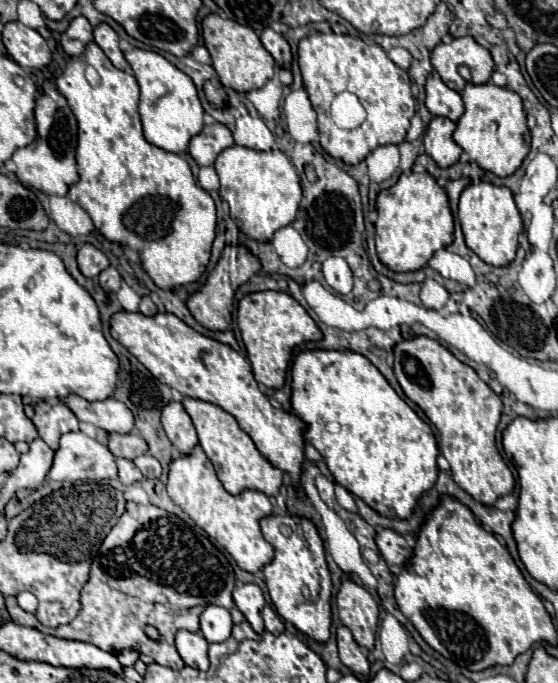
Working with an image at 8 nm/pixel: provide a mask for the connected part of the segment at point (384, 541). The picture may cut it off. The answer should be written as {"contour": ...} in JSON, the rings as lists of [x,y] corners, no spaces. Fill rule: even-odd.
{"contour":[[[379,528],[375,542],[377,542],[377,548],[387,564],[403,566],[411,558],[411,548],[409,548],[407,540],[401,534],[397,534],[395,530]]]}

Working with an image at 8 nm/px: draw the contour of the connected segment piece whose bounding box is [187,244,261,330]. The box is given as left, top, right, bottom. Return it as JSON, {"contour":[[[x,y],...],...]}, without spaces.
{"contour":[[[227,244],[221,252],[221,258],[217,262],[217,266],[211,270],[207,282],[193,292],[187,298],[187,308],[189,312],[195,316],[195,320],[209,328],[209,330],[227,330],[231,326],[231,310],[233,310],[233,294],[237,290],[239,284],[247,282],[251,276],[255,276],[261,270],[261,262],[255,254],[251,254],[251,250],[247,246],[241,244]]]}

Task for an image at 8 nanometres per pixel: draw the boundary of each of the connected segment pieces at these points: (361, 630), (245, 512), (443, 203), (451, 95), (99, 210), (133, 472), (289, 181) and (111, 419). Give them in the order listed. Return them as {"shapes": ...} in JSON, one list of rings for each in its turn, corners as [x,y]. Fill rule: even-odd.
{"shapes":[[[[345,580],[337,592],[337,612],[341,622],[353,632],[359,646],[371,650],[377,630],[377,602],[353,580]]],[[[199,444],[193,446],[189,454],[181,454],[169,462],[167,492],[171,500],[181,506],[218,547],[225,548],[235,558],[239,568],[247,572],[257,572],[263,568],[263,564],[271,562],[273,548],[263,538],[259,528],[259,520],[263,516],[269,516],[273,510],[269,498],[259,490],[243,490],[237,496],[229,494],[219,482],[213,464]]],[[[429,172],[401,174],[395,186],[381,190],[377,196],[377,214],[377,256],[395,272],[413,272],[423,268],[435,250],[453,242],[453,214],[447,192]]],[[[435,72],[425,84],[425,106],[433,116],[443,116],[453,122],[457,122],[463,114],[463,100],[459,92],[451,90]]],[[[91,42],[79,58],[71,58],[67,62],[63,74],[57,78],[57,88],[67,98],[79,124],[79,182],[69,188],[67,196],[91,216],[95,228],[107,240],[127,244],[139,250],[145,272],[153,278],[153,282],[159,288],[171,288],[199,280],[209,262],[211,244],[215,238],[215,202],[201,186],[197,186],[189,164],[179,154],[161,150],[145,140],[137,112],[137,80],[131,74],[115,68],[111,60],[103,54],[103,50],[95,42]],[[87,64],[91,64],[99,74],[97,86],[91,86],[83,74],[83,66]]],[[[117,458],[117,470],[119,470],[119,480],[121,484],[133,484],[143,478],[143,474],[135,468],[135,464],[127,458]]],[[[235,144],[217,156],[213,166],[221,178],[219,194],[231,208],[231,218],[251,238],[271,240],[277,228],[295,220],[301,202],[301,186],[293,164],[281,150],[259,152]]],[[[69,394],[61,402],[69,406],[69,410],[77,416],[79,422],[91,422],[107,432],[119,432],[119,434],[127,434],[133,430],[131,410],[115,398],[89,402],[77,394]]]]}

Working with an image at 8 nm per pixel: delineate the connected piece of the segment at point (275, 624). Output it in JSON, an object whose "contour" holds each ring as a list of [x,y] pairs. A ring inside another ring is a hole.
{"contour":[[[271,606],[263,608],[263,620],[265,620],[265,630],[269,630],[273,636],[279,636],[285,632],[283,620],[279,618],[279,614]]]}

